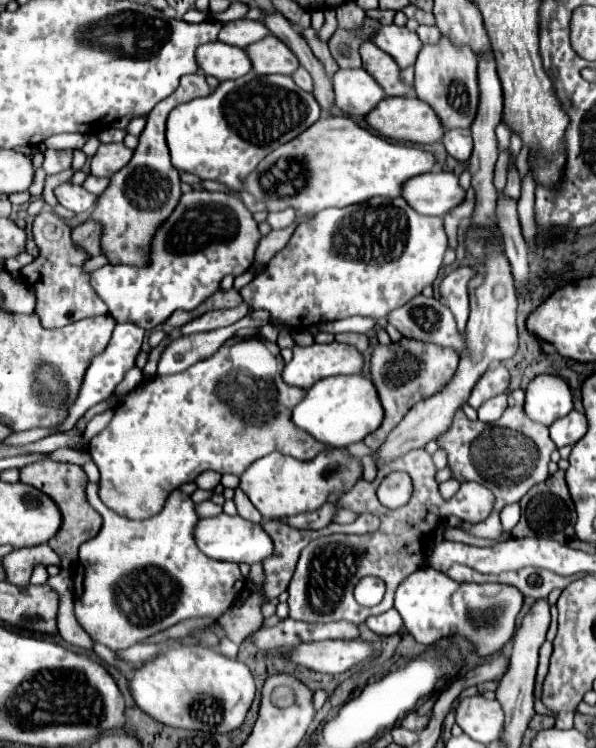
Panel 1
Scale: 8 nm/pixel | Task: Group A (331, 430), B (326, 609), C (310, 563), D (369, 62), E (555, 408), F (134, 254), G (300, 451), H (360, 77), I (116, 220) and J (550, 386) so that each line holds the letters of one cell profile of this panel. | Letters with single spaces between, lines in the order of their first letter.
A
B C
D
E J
F I
G
H

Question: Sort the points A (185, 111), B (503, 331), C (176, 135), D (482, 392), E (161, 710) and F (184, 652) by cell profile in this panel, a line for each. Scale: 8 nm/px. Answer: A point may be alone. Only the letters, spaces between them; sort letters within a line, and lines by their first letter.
A C
B
D
E F

